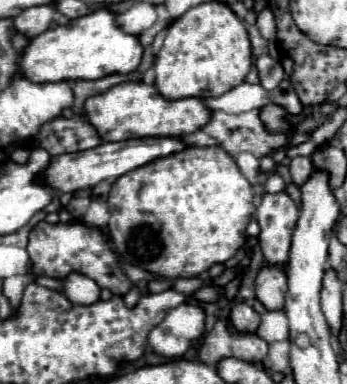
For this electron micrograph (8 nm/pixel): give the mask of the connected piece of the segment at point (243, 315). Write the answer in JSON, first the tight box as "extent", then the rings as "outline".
{"extent":[230,302,260,334],"outline":[[[238,302],[232,306],[230,320],[232,320],[232,326],[244,334],[256,332],[260,326],[260,314],[252,306],[248,306],[246,302]]]}

